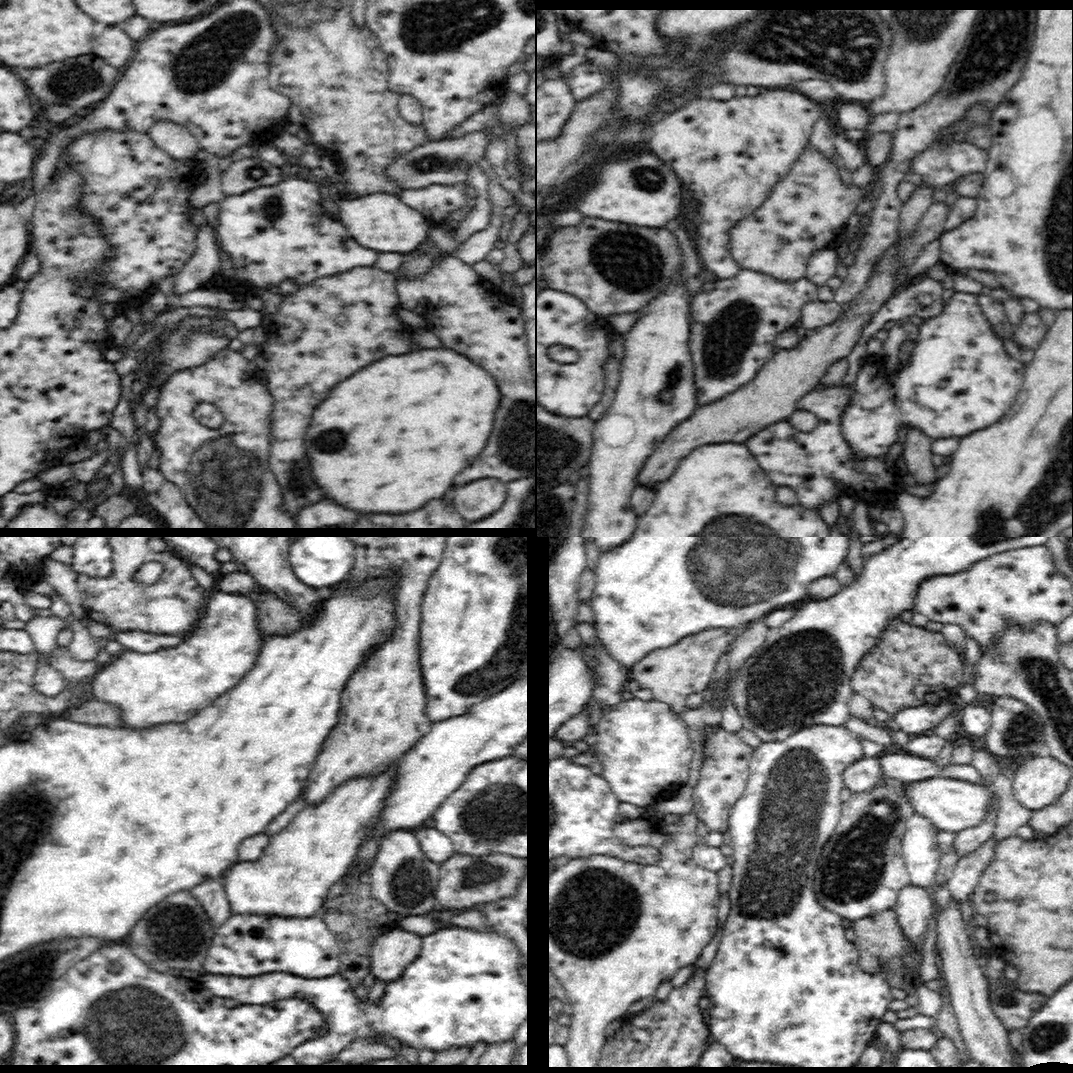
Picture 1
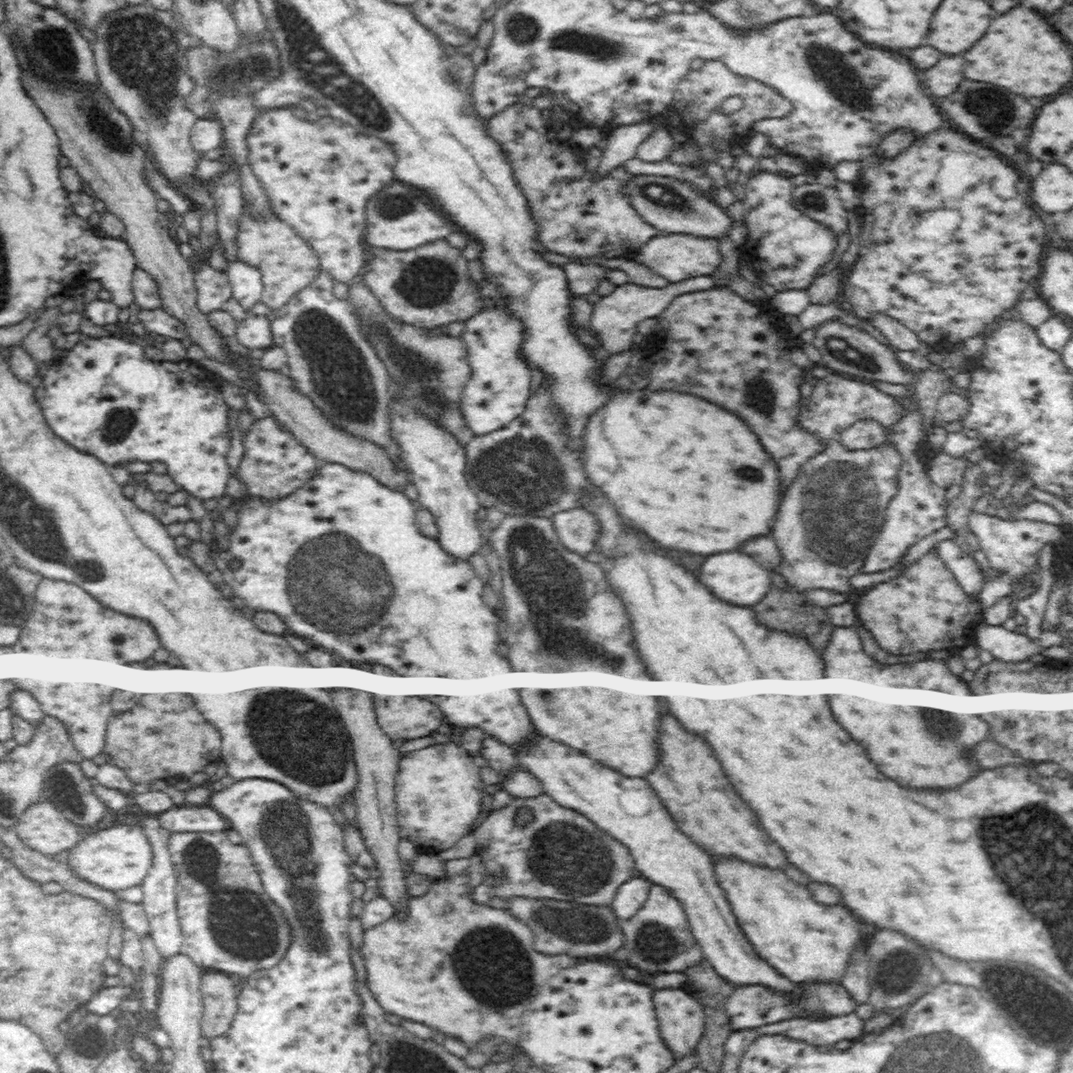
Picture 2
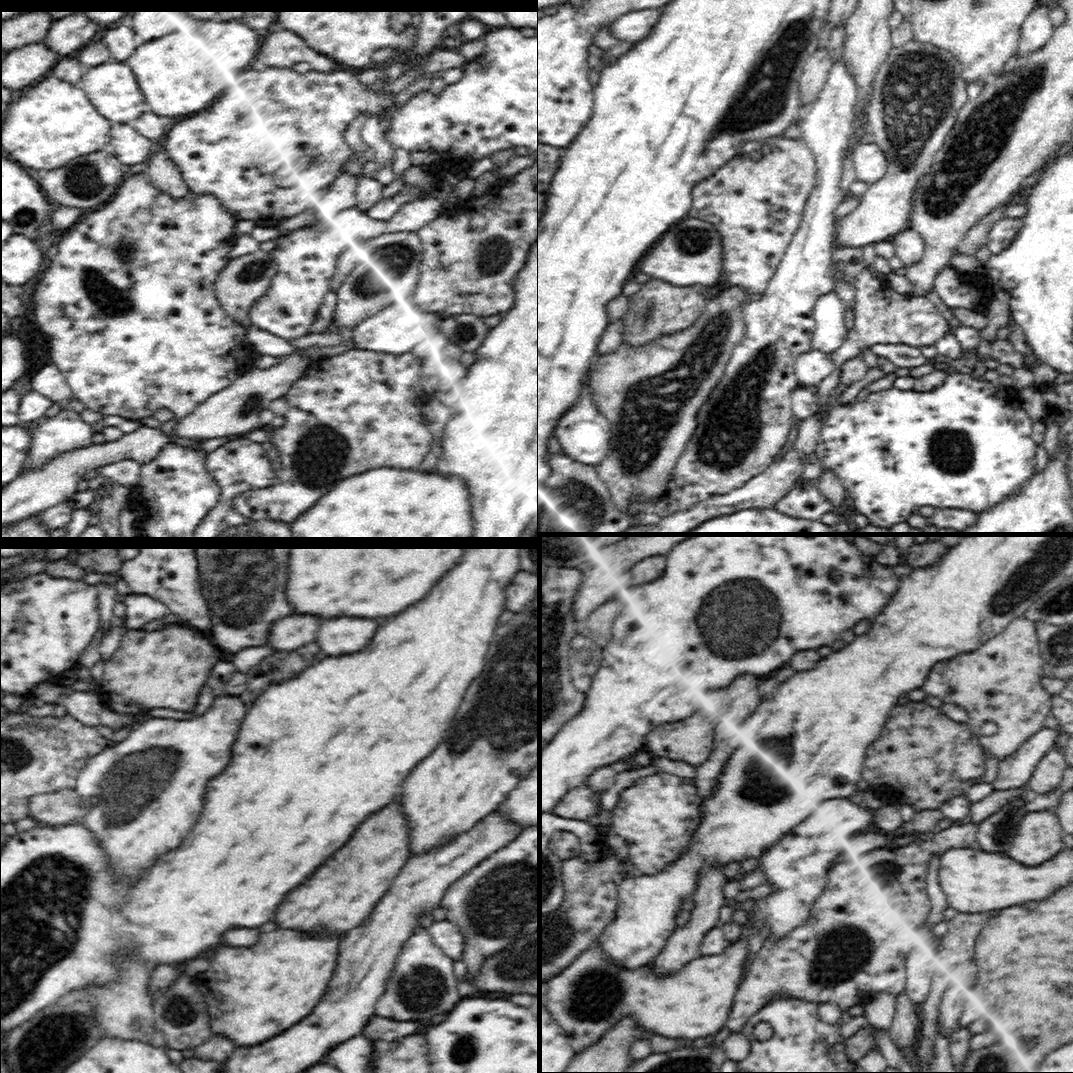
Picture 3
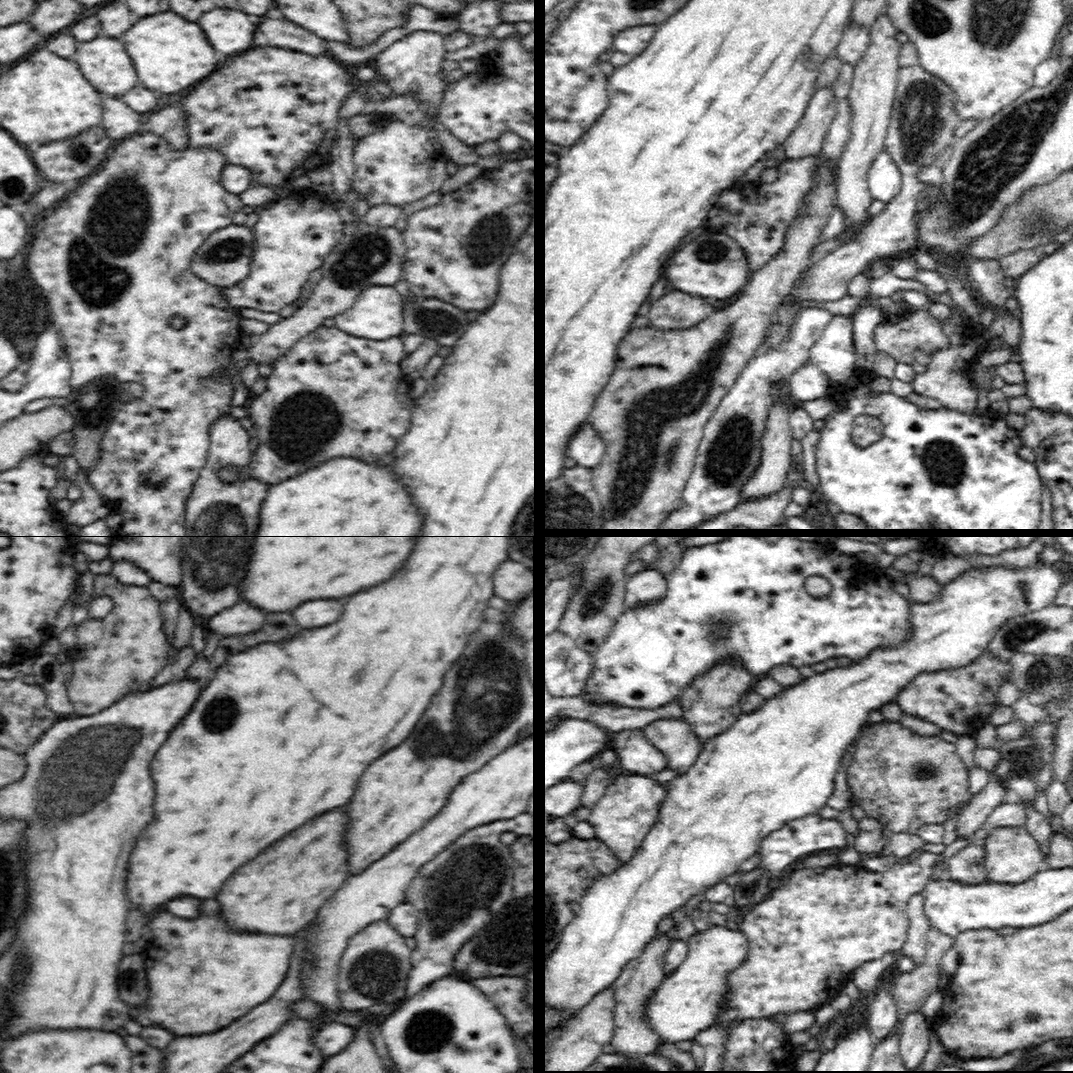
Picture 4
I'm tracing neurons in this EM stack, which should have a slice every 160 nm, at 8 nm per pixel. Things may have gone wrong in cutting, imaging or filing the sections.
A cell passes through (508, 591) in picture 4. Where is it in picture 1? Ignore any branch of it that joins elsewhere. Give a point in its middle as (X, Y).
(478, 500)

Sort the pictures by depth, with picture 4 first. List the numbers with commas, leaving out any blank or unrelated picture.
4, 3, 2, 1

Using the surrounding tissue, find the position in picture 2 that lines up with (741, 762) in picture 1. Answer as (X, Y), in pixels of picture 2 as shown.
(341, 814)

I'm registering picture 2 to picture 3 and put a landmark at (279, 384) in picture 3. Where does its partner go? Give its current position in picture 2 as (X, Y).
(802, 318)

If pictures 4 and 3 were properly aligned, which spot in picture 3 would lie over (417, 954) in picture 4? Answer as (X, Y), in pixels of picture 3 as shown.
(455, 969)

